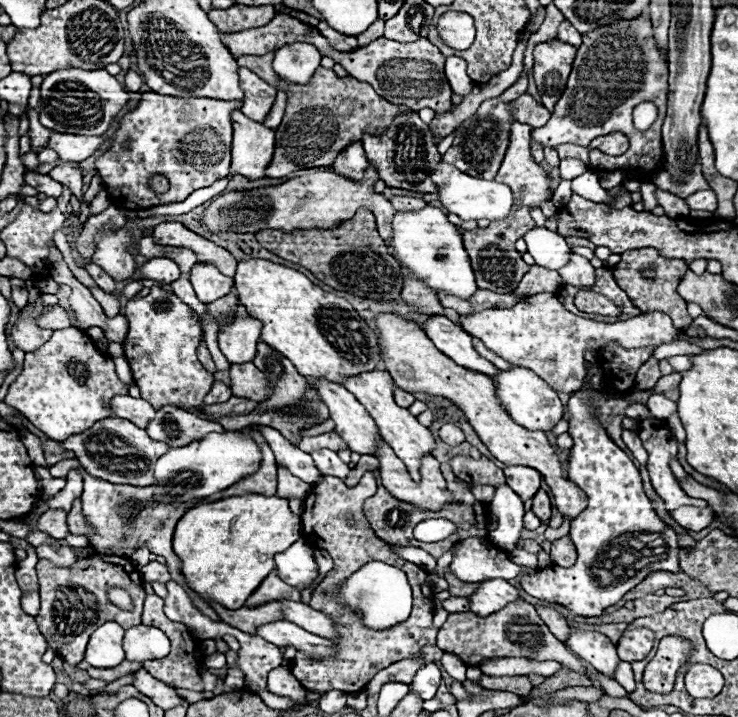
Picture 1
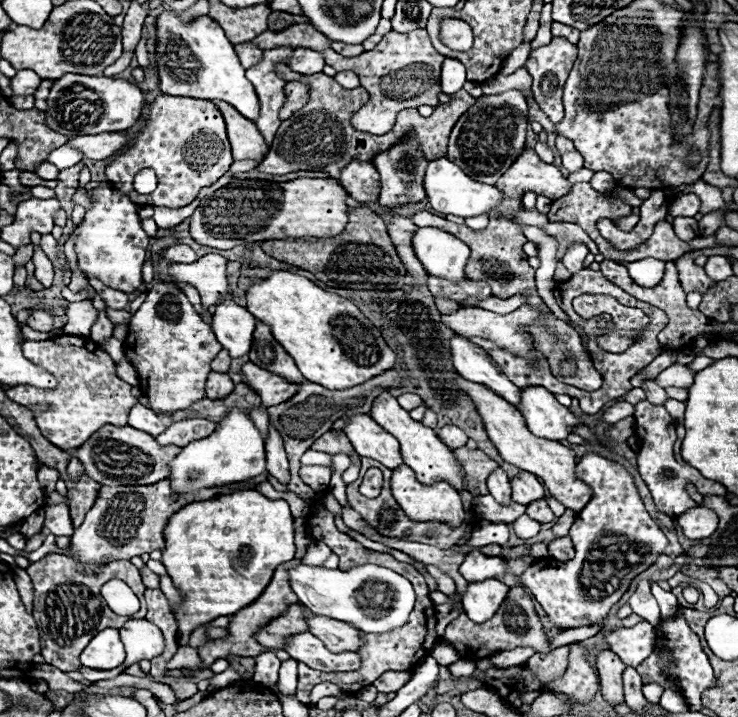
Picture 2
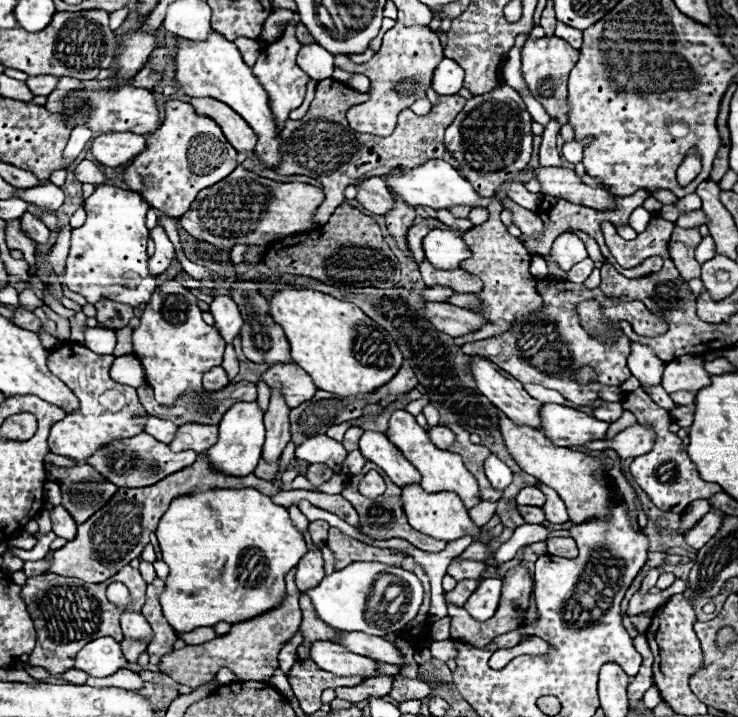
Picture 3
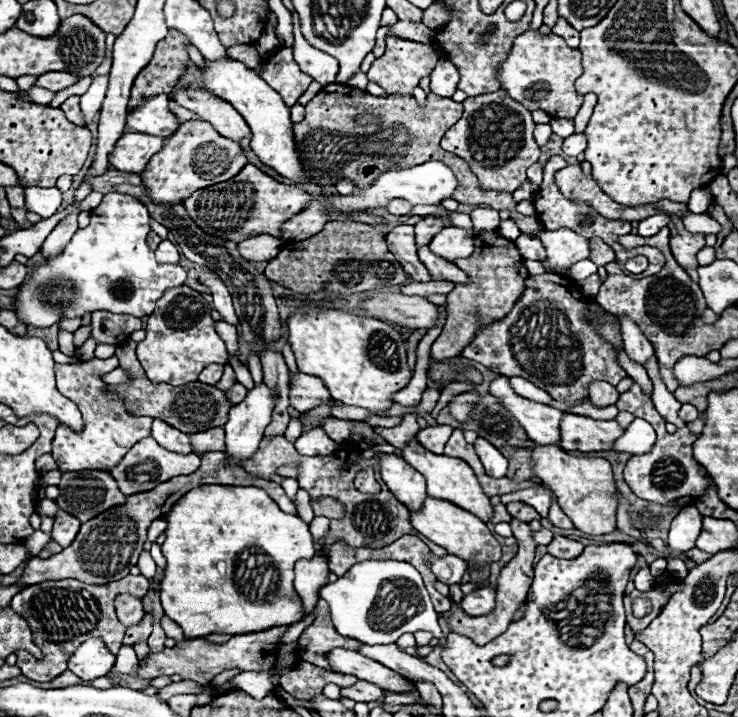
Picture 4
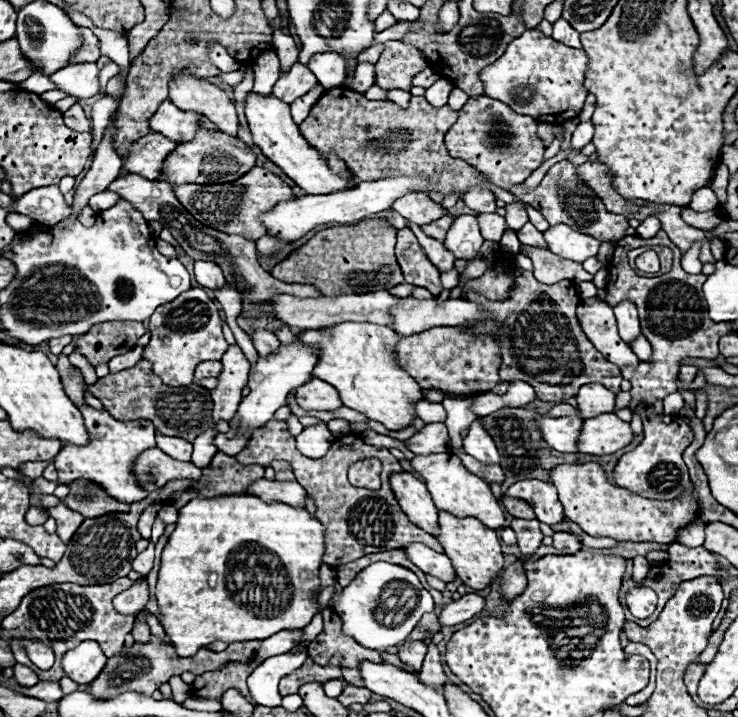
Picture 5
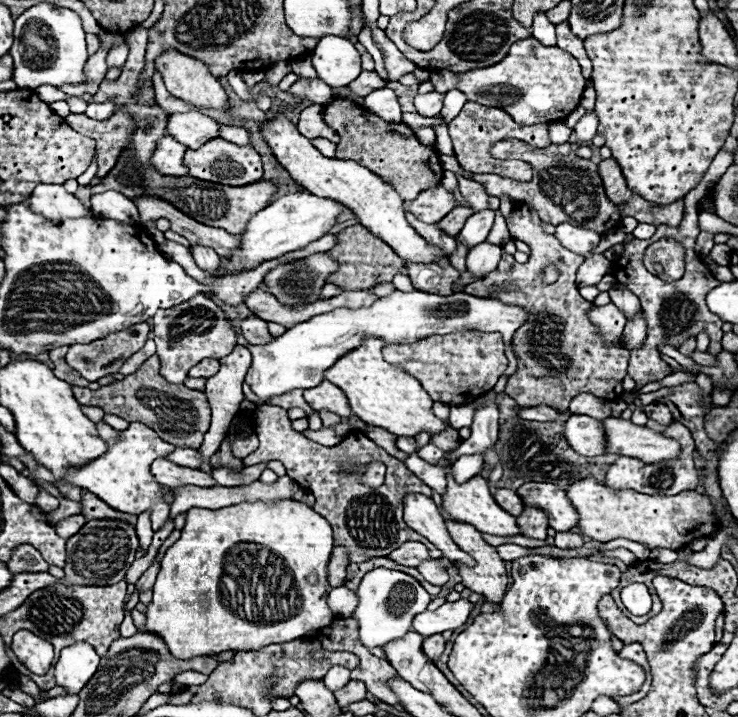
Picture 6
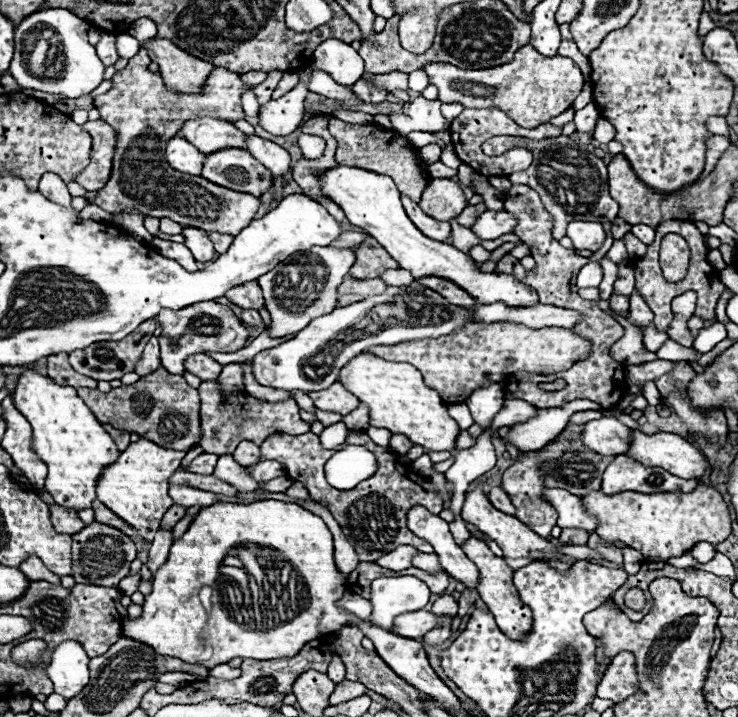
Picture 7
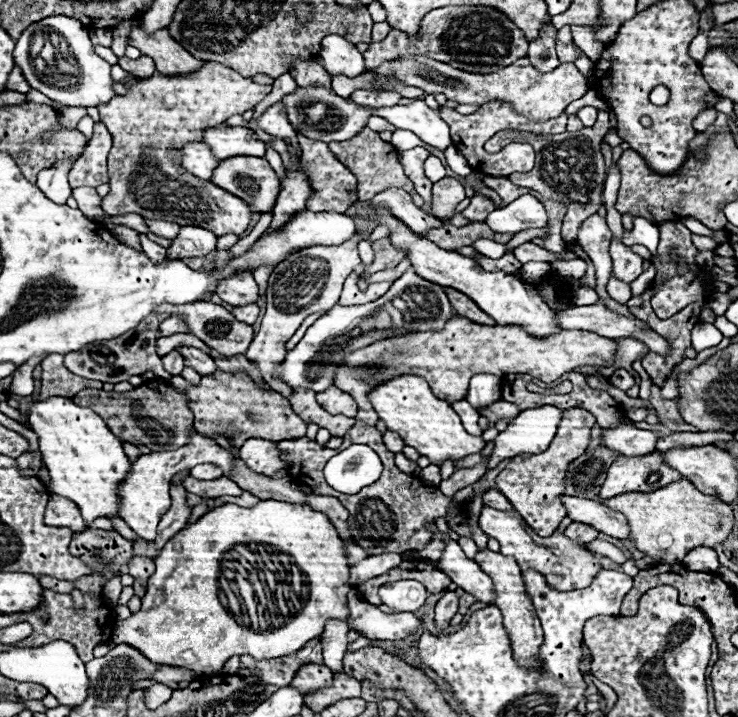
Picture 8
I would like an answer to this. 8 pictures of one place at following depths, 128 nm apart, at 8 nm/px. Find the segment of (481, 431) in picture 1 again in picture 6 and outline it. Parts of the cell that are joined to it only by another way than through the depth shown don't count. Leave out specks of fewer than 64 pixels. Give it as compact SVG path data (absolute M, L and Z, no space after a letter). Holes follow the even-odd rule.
M582 478L572 482L566 488L566 498L570 498L570 504L578 510L578 528L584 536L596 540L596 542L610 542L616 538L626 538L640 542L644 546L652 548L670 548L670 550L680 550L688 546L692 540L710 536L718 528L718 518L714 514L714 508L708 500L706 494L698 494L694 490L684 490L678 496L646 496L636 490L612 490L604 484L598 484L596 478Z

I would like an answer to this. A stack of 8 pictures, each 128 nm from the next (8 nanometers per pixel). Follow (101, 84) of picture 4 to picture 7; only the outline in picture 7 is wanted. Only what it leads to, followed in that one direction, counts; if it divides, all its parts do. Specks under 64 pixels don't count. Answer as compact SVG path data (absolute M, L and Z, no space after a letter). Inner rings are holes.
M118 34L116 38L116 50L118 50L118 56L120 58L126 58L130 60L140 48L140 42L136 38L132 38L130 34Z

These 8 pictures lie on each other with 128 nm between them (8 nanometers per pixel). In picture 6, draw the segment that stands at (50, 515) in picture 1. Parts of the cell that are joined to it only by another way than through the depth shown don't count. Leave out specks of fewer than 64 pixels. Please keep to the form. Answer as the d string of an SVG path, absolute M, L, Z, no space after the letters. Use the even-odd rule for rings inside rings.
M39 487L36 505L38 505L43 511L49 512L58 508L59 500L50 493L46 492L43 488ZM76 514L76 516L68 516L68 518L60 520L54 528L56 528L58 536L70 538L70 534L76 534L84 524L86 524L86 518L82 514Z

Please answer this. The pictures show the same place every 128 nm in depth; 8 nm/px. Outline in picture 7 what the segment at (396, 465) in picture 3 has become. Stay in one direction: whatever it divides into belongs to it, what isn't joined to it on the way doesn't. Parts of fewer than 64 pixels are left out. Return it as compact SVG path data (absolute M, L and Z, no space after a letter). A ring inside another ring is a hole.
M412 506L408 512L408 528L418 538L432 544L446 574L464 582L468 588L474 588L474 584L478 582L478 568L454 542L446 520L430 514L424 506Z

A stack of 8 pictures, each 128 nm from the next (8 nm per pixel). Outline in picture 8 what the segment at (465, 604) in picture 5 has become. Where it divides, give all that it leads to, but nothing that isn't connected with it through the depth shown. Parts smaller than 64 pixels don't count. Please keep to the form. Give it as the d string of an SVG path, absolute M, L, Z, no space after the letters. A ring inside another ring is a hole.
M356 590L348 594L350 628L370 640L404 640L422 628L422 620L412 612L386 614L370 606Z

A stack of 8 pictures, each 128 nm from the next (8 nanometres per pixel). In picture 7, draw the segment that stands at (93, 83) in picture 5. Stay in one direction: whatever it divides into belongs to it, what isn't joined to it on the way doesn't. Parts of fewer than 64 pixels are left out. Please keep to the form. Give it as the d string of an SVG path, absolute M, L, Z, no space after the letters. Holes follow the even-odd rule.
M100 32L100 42L96 44L95 50L98 58L104 62L104 66L112 66L118 60L118 54L116 54L116 48L114 48L114 40L116 40L114 34Z

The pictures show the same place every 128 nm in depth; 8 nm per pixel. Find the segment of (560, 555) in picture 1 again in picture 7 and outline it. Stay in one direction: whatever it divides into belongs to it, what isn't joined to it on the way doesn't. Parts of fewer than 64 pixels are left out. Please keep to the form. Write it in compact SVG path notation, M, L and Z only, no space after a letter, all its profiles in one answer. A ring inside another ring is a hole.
M562 530L560 542L562 544L586 544L588 542L588 532L586 530Z

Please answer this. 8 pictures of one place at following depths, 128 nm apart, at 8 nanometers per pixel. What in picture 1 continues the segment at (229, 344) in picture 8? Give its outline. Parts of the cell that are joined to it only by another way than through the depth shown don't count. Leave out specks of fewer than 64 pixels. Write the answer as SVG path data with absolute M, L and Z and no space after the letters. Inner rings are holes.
M152 286L148 296L128 300L124 316L130 326L124 340L124 354L142 398L146 398L146 402L156 410L162 406L200 406L214 382L214 376L206 372L196 358L202 330L190 306L178 296Z

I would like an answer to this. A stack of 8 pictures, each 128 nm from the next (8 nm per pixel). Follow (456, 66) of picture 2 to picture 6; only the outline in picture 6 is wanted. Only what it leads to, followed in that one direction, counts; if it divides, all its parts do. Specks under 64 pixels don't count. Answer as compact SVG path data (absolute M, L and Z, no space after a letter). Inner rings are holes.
M430 92L430 94L424 94L424 96L416 96L414 98L414 106L416 106L416 110L418 110L420 116L432 118L432 116L438 116L440 114L442 100L444 100L444 94Z

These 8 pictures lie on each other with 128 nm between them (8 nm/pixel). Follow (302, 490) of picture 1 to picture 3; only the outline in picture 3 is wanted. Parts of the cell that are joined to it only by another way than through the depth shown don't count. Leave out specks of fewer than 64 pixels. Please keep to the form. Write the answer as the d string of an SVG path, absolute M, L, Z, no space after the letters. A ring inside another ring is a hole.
M274 390L270 398L270 406L264 414L266 426L266 442L262 450L262 458L266 462L278 462L282 450L290 442L290 428L288 428L288 406L284 398Z

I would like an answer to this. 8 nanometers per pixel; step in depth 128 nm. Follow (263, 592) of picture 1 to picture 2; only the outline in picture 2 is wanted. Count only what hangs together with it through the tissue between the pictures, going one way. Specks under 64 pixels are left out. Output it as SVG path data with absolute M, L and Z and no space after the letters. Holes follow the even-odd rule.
M286 564L278 566L276 572L274 572L274 576L272 576L272 580L270 580L270 584L266 586L262 598L258 598L256 602L252 602L250 606L238 610L238 614L232 616L230 626L228 626L228 638L218 638L218 640L208 642L208 644L204 644L204 646L198 648L199 657L202 658L202 664L200 664L198 670L210 668L210 664L212 664L214 660L226 658L228 654L252 656L252 658L254 658L258 652L264 652L264 650L266 650L266 648L262 648L262 646L254 640L254 632L256 632L258 628L262 628L264 624L268 624L272 618L280 616L290 604L296 604L296 602L298 602L298 596L292 592L292 588L290 588L290 584L288 584L288 572L286 572L286 570L288 570Z

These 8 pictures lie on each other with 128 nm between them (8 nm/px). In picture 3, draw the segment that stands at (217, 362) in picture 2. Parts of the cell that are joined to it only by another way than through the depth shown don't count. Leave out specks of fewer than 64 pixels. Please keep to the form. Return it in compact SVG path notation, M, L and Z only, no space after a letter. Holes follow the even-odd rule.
M227 344L225 347L222 368L228 372L228 378L234 378L238 374L238 359L232 344Z

